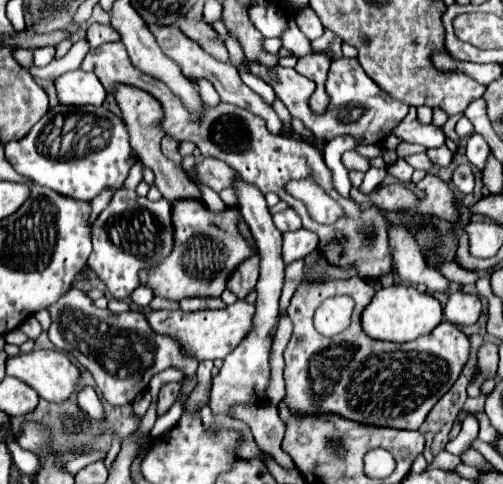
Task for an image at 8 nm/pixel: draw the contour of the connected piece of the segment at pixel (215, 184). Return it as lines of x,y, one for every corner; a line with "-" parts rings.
205,158
201,164
197,164
197,172
203,184
207,184
209,188
213,188
215,192
221,192
223,188
231,186
231,176
235,176
237,172
223,164
221,160
215,158

